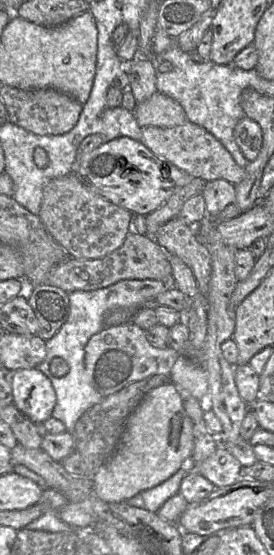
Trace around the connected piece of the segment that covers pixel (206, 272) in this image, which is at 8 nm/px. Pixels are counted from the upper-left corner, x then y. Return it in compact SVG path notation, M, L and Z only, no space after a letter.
M177 217L161 226L154 240L169 254L180 258L192 271L198 292L205 297L211 276L211 255L195 236L194 226L187 226Z

